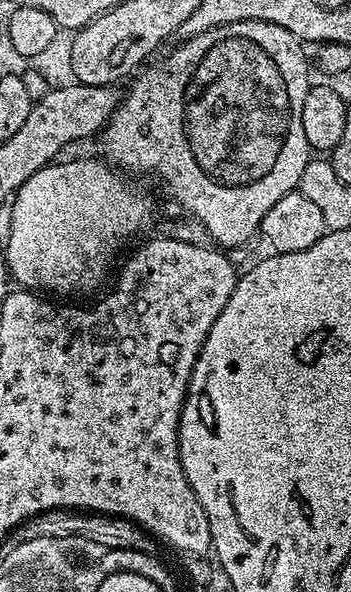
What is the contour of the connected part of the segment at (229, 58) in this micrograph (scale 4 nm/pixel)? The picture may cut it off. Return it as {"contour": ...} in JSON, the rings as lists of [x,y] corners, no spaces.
{"contour":[[[233,22],[229,26],[217,26],[213,30],[205,30],[203,34],[197,34],[174,46],[176,48],[160,64],[148,63],[130,81],[131,89],[122,93],[118,108],[108,118],[101,133],[104,152],[102,155],[116,169],[124,173],[148,172],[151,176],[159,176],[160,182],[167,184],[168,194],[183,207],[180,209],[204,223],[212,241],[220,249],[232,250],[244,247],[248,243],[246,240],[259,232],[261,222],[265,214],[269,214],[269,209],[280,198],[285,198],[285,194],[298,189],[301,174],[305,174],[305,166],[313,158],[313,149],[309,146],[305,138],[305,130],[301,127],[301,106],[305,106],[305,94],[309,87],[307,56],[303,53],[304,45],[296,36],[289,34],[289,30],[281,30],[281,26],[273,26],[269,22]]]}

